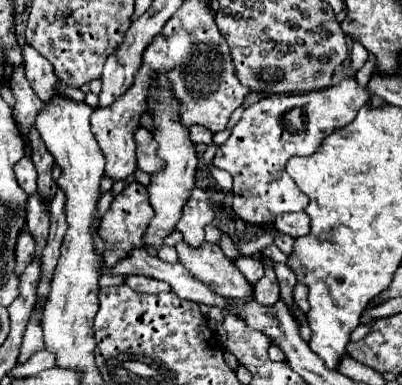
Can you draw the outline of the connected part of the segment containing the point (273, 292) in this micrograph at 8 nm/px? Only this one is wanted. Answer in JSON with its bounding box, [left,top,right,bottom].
[252,259,280,305]

